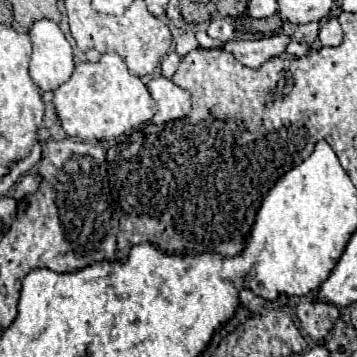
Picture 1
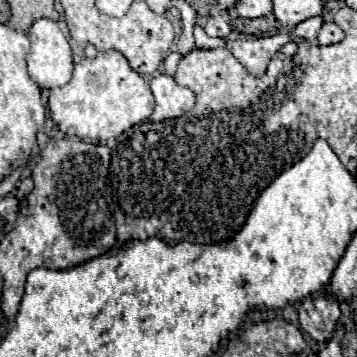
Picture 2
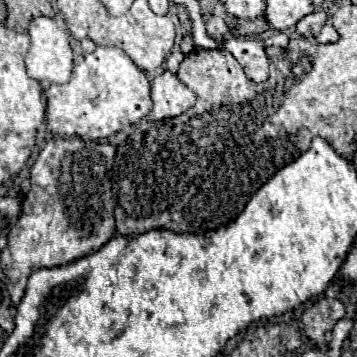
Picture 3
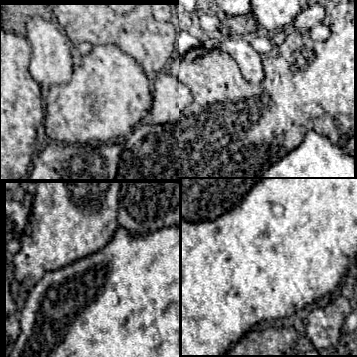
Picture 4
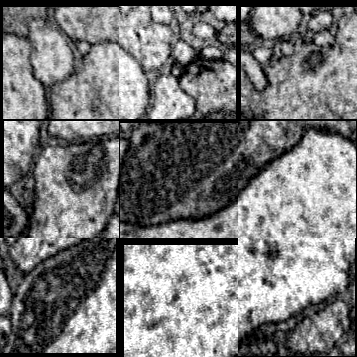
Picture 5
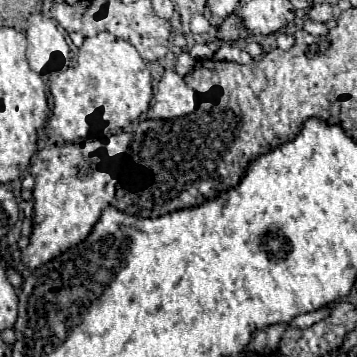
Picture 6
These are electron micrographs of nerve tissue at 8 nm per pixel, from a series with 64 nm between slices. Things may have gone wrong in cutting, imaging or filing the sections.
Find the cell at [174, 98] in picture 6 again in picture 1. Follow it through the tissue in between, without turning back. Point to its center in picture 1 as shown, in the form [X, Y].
[173, 103]

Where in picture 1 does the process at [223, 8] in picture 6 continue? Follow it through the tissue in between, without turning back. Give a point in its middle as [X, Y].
[263, 1]

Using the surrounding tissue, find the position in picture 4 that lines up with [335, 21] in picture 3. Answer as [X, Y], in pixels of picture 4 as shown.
[331, 19]

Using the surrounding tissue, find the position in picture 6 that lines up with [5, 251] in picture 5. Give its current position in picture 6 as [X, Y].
[8, 255]

